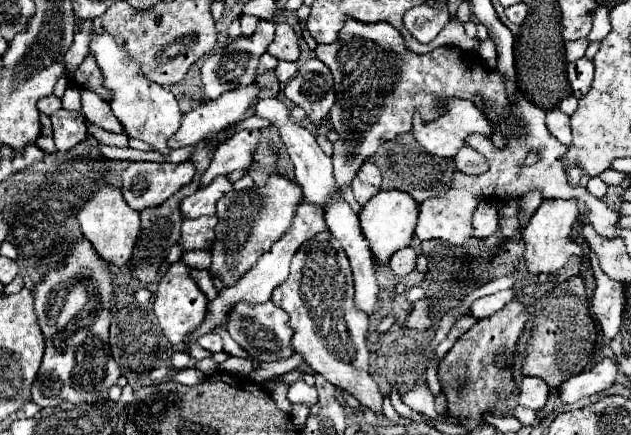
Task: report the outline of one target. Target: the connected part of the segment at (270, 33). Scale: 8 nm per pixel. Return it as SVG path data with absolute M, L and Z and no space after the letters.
M258 20L258 28L254 30L252 36L248 36L246 40L234 40L226 48L208 56L208 60L202 66L202 84L204 84L206 98L218 98L226 90L232 90L240 84L250 84L250 82L256 80L258 58L260 58L262 52L266 52L270 40L274 38L274 28L276 28L274 22Z

